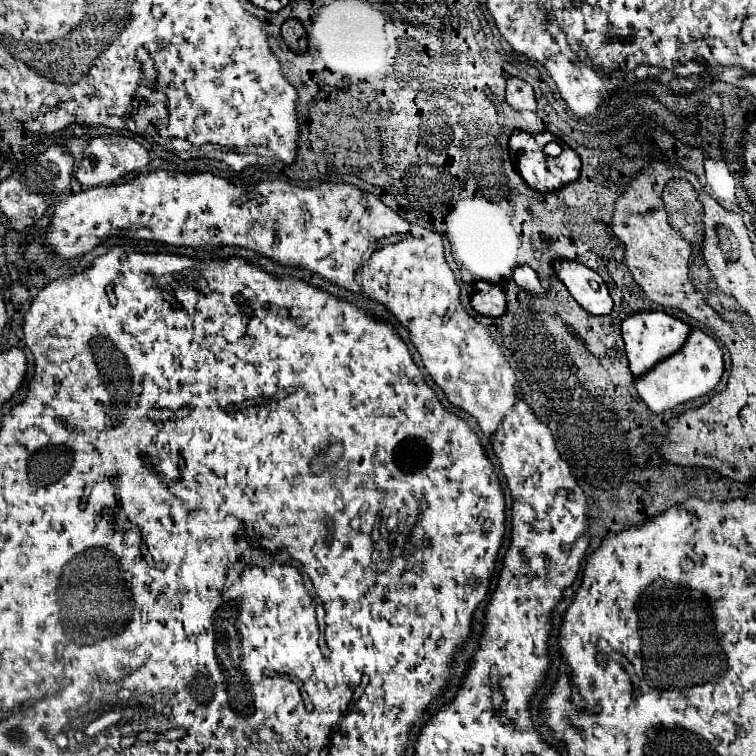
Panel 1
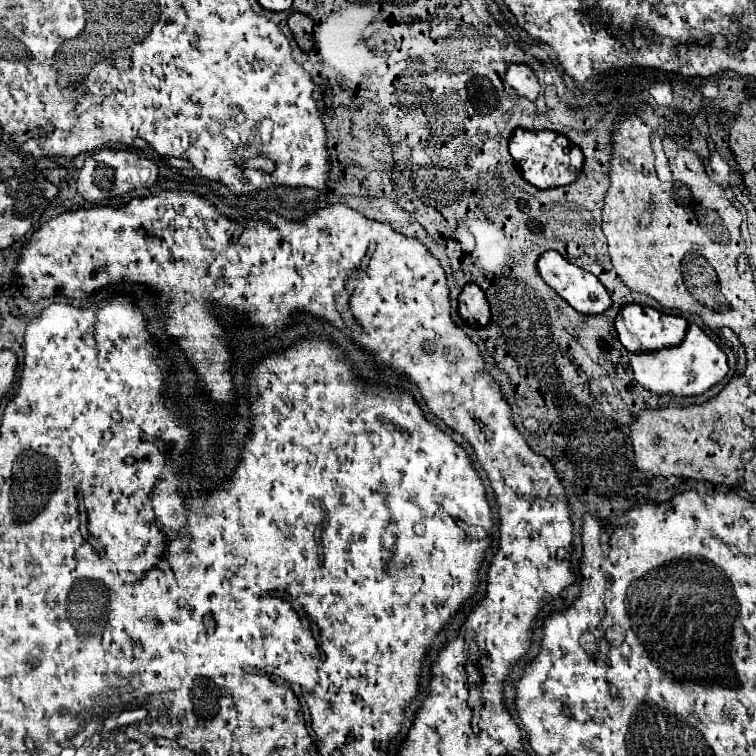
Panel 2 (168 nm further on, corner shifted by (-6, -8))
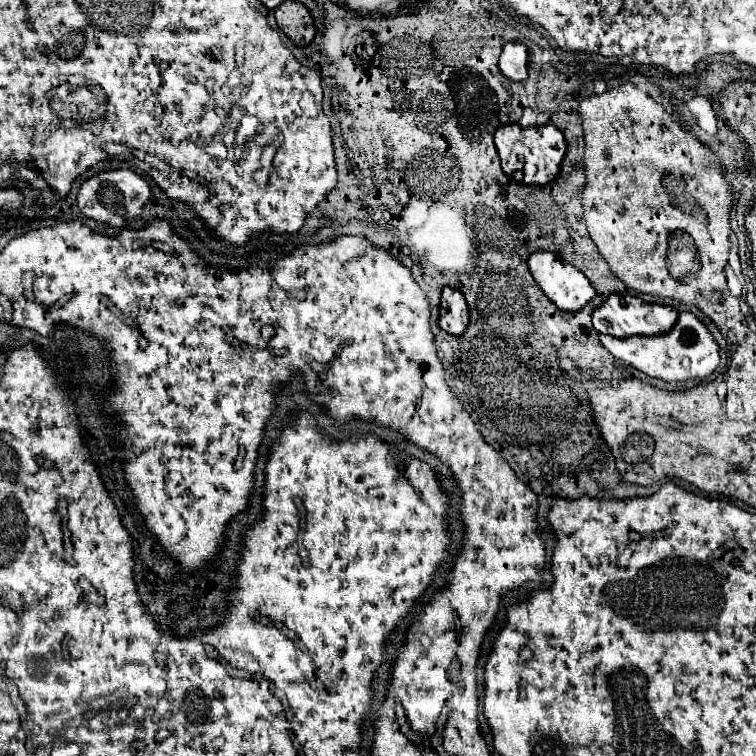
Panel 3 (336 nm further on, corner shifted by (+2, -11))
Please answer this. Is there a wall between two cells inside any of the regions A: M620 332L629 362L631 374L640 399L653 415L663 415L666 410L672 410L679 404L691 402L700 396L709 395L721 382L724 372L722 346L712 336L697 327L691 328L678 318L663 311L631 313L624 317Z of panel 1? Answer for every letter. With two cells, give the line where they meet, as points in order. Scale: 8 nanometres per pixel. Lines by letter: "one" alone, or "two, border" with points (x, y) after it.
A: two, border (692, 328), (685, 342), (677, 351), (659, 361), (651, 369), (635, 379)

